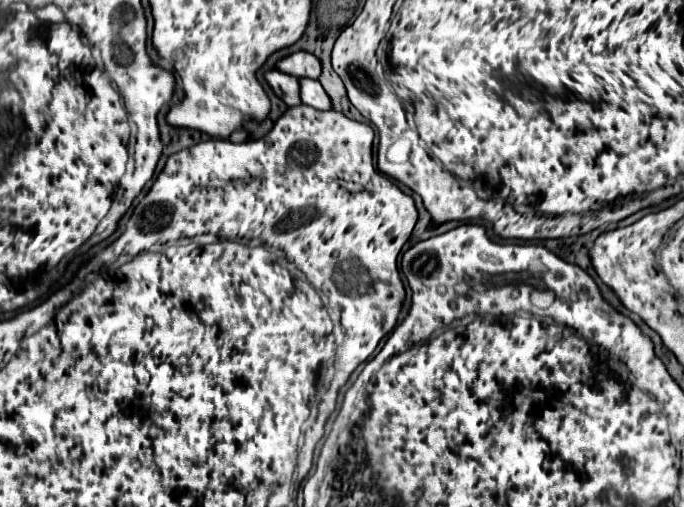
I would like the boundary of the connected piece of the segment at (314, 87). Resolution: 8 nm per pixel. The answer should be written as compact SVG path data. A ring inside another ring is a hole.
M300 78L300 96L302 102L316 108L316 110L330 110L330 96L324 92L322 84L318 80L310 80L310 78Z

